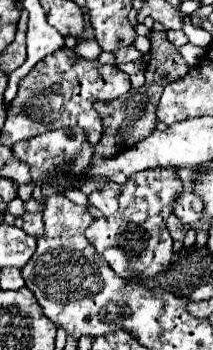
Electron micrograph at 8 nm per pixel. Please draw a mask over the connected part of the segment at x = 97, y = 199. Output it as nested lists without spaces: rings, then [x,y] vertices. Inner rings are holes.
[[[110,183],[102,190],[96,190],[92,192],[88,198],[90,198],[90,204],[94,204],[98,208],[103,216],[110,216],[118,209],[118,196],[120,194],[120,185],[116,183]]]

